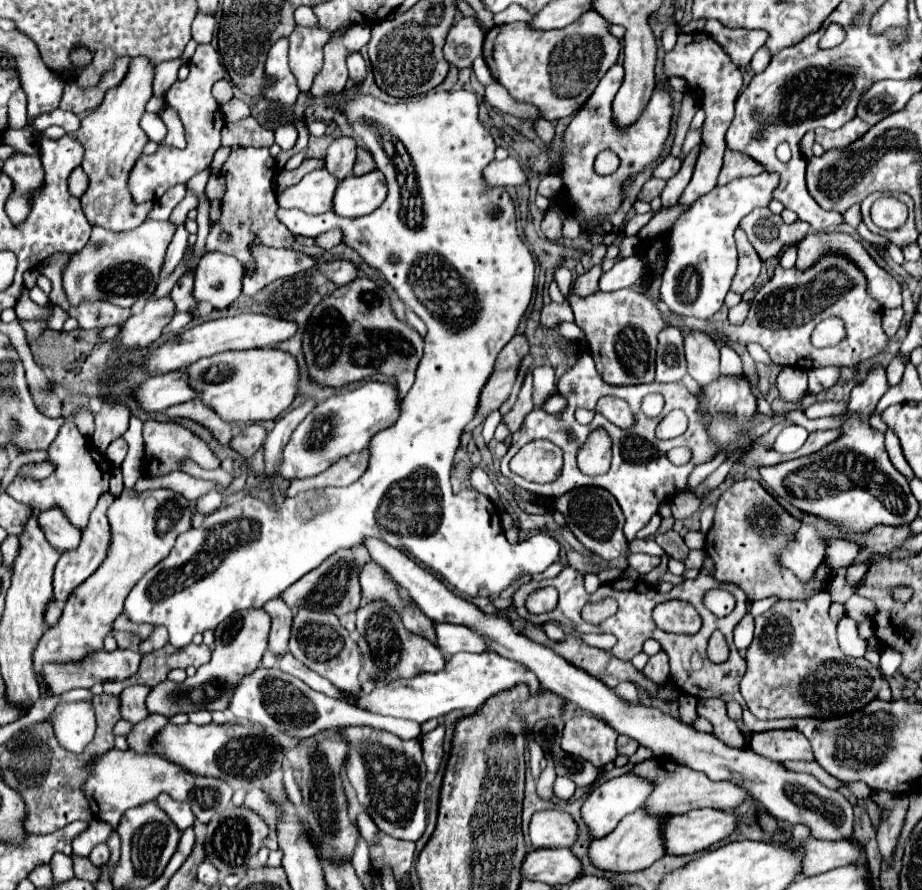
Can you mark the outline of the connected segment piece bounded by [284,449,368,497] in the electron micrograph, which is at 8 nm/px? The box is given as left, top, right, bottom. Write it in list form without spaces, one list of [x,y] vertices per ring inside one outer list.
[[[366,449],[360,453],[352,453],[348,457],[342,457],[340,461],[336,461],[336,465],[330,465],[324,473],[312,477],[312,479],[296,479],[290,481],[288,489],[286,489],[286,497],[294,497],[300,491],[308,491],[308,489],[322,489],[322,487],[346,487],[350,483],[354,483],[368,467],[368,453]]]

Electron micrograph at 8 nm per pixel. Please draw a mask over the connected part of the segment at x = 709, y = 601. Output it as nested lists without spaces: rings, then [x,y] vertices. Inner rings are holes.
[[[712,589],[710,593],[706,593],[704,603],[716,615],[728,615],[734,609],[734,597],[722,589]]]

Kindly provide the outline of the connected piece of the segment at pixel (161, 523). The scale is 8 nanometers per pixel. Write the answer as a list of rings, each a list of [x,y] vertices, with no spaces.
[[[124,489],[122,495],[110,505],[108,521],[112,529],[112,545],[108,547],[108,557],[102,561],[96,573],[92,573],[92,577],[88,577],[70,593],[62,617],[56,621],[56,625],[46,629],[34,651],[34,673],[38,677],[44,699],[48,697],[48,689],[42,677],[44,665],[84,661],[90,653],[96,653],[104,647],[104,637],[112,631],[112,623],[122,613],[124,599],[132,587],[144,577],[144,573],[160,563],[160,559],[168,557],[176,537],[190,529],[192,513],[188,503],[188,499],[170,489],[142,493]]]

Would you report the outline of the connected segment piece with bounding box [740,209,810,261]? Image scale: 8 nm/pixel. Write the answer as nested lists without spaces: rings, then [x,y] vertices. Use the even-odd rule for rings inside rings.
[[[754,209],[742,219],[740,227],[746,231],[752,247],[764,261],[776,257],[782,247],[802,241],[810,229],[804,221],[784,225],[782,217],[770,213],[770,209]]]

